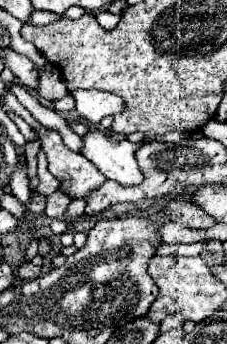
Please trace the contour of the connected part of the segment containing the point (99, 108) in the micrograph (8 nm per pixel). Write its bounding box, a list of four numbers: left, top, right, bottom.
[70,91,124,123]

